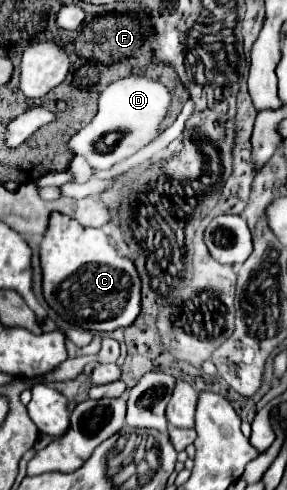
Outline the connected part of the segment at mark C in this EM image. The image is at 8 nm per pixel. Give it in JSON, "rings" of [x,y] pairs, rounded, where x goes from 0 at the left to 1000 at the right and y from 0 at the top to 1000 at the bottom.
{"rings":[[[181,433],[167,445],[167,469],[139,494],[139,543],[146,543],[146,600],[167,624],[237,661],[307,669],[369,669],[314,678],[390,678],[404,669],[453,665],[488,641],[488,571],[460,531],[425,527],[376,498],[369,478],[348,465],[293,465],[258,445],[209,433]]]}

